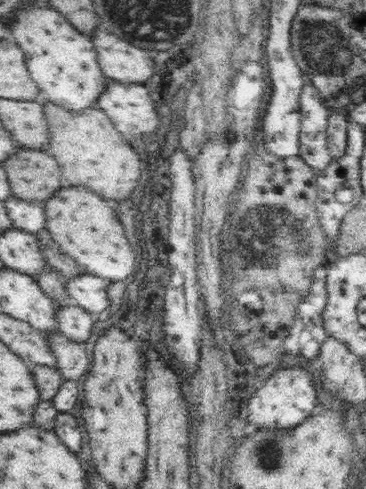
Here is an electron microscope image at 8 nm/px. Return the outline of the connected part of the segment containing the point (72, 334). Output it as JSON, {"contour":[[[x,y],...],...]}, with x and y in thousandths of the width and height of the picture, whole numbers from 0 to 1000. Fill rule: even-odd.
{"contour":[[[161,622],[156,634],[156,671],[158,679],[178,685],[189,695],[227,699],[249,687],[254,671],[254,650],[249,640],[208,622],[178,626]]]}

